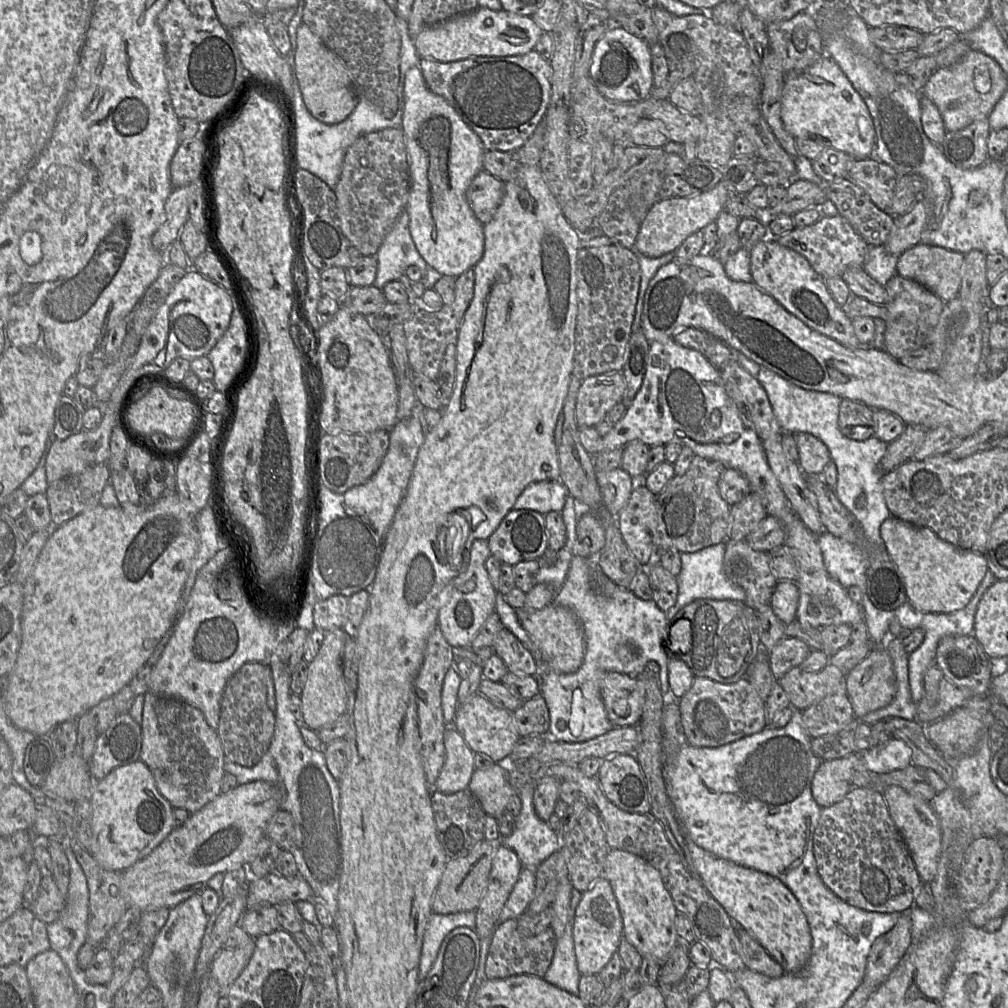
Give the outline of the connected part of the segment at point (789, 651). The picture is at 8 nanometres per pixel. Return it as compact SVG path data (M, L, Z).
M783 638L768 653L771 672L779 681L790 669L799 666L810 654L811 648L797 638Z

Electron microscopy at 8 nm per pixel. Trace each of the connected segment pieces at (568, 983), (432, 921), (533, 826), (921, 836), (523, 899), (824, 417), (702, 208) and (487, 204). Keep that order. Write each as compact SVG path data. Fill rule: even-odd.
M573 888L568 922L563 935L557 939L552 963L543 978L573 995L579 995L581 973L577 967L577 960L573 939L573 927L576 909L583 893Z
M464 911L452 914L431 913L422 939L418 982L427 976L445 936L457 927L475 929L476 911Z
M535 782L521 783L517 795L521 799L522 807L515 818L516 827L510 836L501 838L501 843L515 851L524 867L536 869L560 849L561 838L535 812Z
M889 786L883 793L890 816L914 861L922 882L931 882L937 873L942 853L940 821L929 802L917 798L899 786Z
M522 868L504 908L497 921L497 926L509 919L518 919L528 909L535 894L535 870L526 871Z
M761 366L756 379L766 391L773 413L784 432L810 433L827 446L837 469L837 483L834 488L837 498L857 520L864 535L872 542L882 545L880 526L891 513L883 496L883 473L879 469L879 462L886 452L888 443L874 436L863 441L845 437L838 427L839 405L842 399L837 395L803 389L764 366ZM860 494L866 495L867 502L864 508L858 508L855 504Z
M720 181L716 187L700 195L674 197L657 202L641 222L635 249L651 258L674 252L688 236L716 221L719 214L724 211L730 195L724 183Z
M485 169L480 170L471 181L466 197L474 214L483 224L494 216L504 195L504 184Z

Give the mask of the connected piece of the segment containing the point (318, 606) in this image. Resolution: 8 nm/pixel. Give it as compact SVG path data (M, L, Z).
M334 595L318 600L313 608L315 628L324 632L342 629L347 618L348 599L342 595Z

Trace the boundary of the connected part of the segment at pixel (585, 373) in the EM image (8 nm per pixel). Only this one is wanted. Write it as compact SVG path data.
M605 234L581 240L577 253L578 313L572 375L580 380L622 371L632 334L641 269L634 249Z

